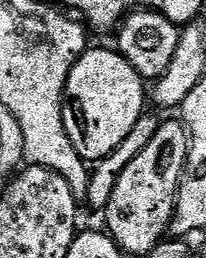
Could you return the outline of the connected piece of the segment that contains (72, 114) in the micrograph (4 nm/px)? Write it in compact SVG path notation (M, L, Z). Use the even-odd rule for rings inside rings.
M99 47L96 51L88 49L83 52L73 65L67 78L67 87L63 90L63 120L65 133L69 133L69 141L73 141L73 149L77 149L84 161L91 165L101 162L105 157L109 157L109 153L113 153L113 149L117 149L117 145L121 145L121 141L125 141L125 137L129 137L129 129L133 129L133 125L137 125L139 118L145 114L143 87L145 80L118 50L106 51L105 48Z

